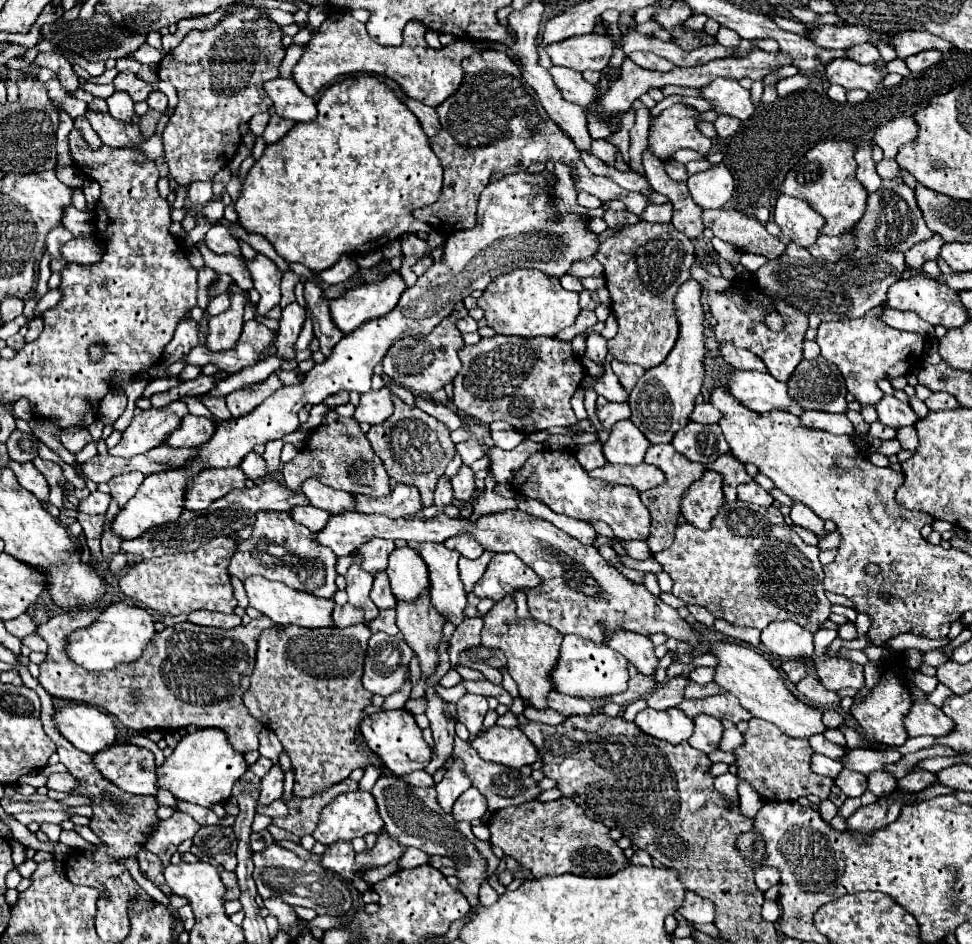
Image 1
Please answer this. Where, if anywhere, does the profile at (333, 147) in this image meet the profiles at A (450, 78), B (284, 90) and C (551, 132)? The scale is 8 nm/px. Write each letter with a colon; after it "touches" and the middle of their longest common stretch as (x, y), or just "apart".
A: touches (343, 77)
B: touches (316, 116)
C: touches (440, 190)

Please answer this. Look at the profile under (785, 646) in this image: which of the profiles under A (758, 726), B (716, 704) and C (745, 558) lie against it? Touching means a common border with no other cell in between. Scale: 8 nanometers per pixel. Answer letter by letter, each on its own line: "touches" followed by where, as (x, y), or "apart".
A: apart
B: apart
C: touches (792, 621)

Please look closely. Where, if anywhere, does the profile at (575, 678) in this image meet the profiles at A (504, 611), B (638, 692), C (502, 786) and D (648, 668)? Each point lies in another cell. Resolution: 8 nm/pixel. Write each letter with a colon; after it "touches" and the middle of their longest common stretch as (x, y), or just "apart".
A: touches (555, 665)
B: touches (616, 694)
C: apart
D: touches (618, 652)

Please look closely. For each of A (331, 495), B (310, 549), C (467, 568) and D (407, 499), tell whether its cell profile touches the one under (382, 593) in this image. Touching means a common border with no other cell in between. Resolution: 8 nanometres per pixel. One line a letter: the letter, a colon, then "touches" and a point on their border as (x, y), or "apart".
A: apart
B: apart
C: apart
D: apart

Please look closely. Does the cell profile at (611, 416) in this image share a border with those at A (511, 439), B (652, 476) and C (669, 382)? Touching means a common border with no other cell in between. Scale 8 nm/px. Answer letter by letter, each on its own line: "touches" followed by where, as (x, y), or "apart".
A: apart
B: apart
C: touches (629, 409)

